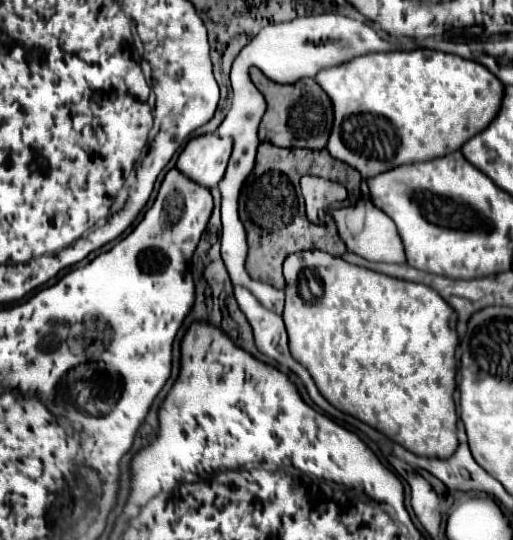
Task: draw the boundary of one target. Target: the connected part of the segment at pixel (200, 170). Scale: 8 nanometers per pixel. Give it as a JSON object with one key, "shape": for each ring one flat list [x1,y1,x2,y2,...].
{"shape":[[204,134,192,138,178,156,176,168,192,182,212,190,224,178,228,158,232,152,230,138,218,138,216,134]]}

